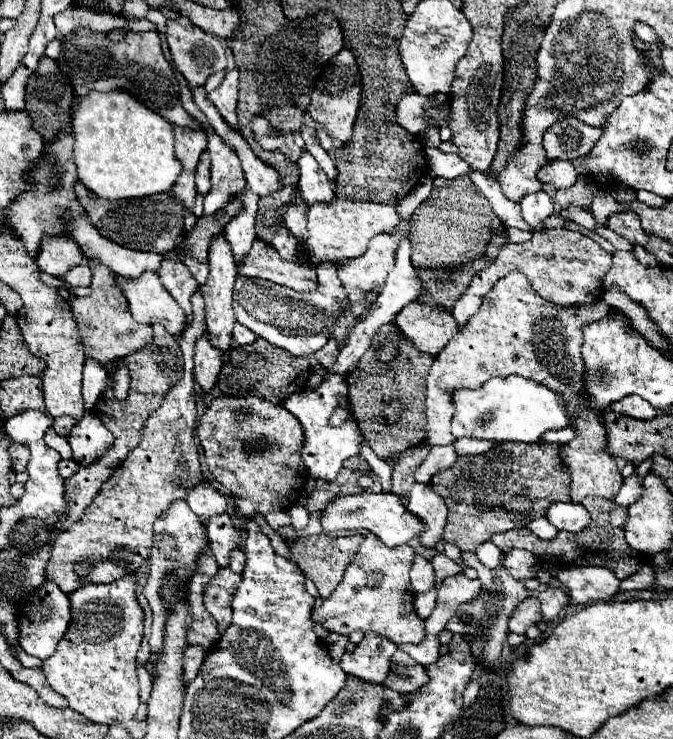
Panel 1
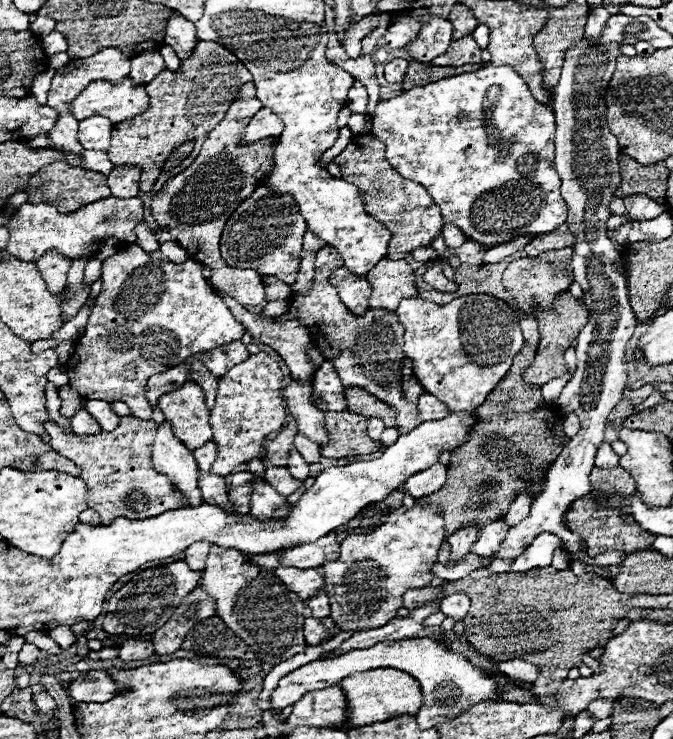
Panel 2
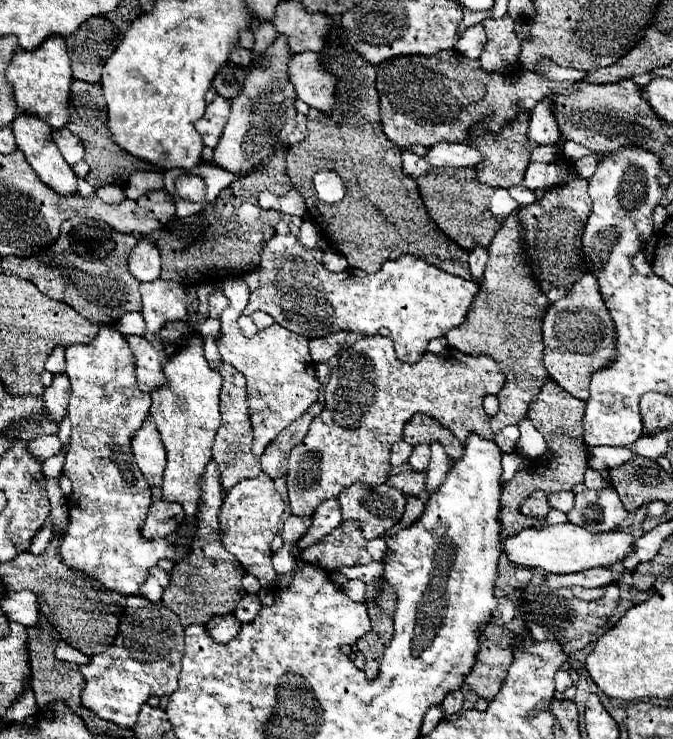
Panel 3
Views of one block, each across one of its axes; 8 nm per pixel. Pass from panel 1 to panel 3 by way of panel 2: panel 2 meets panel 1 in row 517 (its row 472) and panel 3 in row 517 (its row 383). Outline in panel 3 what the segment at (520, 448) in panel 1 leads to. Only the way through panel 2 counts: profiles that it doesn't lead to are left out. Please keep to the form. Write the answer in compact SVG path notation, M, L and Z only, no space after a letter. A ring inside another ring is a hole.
M548 380L538 398L530 404L530 420L536 426L540 434L544 434L548 442L548 452L538 460L542 464L534 464L530 470L518 472L510 482L502 486L502 500L500 500L500 526L502 526L502 538L508 538L510 534L518 534L526 530L532 520L522 516L522 500L526 500L534 490L544 492L558 492L558 490L572 490L576 484L584 482L584 472L588 468L588 448L582 440L582 416L584 416L584 402L570 396L564 388L560 388L556 382Z

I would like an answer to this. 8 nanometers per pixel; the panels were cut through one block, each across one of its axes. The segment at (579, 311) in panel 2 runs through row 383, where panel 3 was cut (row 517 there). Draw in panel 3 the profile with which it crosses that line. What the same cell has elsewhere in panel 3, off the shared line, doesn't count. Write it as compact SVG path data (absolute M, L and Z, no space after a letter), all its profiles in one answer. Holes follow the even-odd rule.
M536 490L524 504L522 504L522 514L536 520L536 524L532 528L540 528L546 526L546 516L550 512L550 504L548 504L548 496L542 490Z

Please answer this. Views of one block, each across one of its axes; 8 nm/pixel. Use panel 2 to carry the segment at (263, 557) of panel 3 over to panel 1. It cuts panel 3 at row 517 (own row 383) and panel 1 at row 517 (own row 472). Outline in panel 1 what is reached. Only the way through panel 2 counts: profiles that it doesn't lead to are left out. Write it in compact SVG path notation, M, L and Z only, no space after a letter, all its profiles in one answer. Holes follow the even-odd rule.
M220 514L208 520L206 526L210 538L210 550L218 562L218 566L230 564L230 552L240 546L240 530L234 528L232 518L228 514Z

